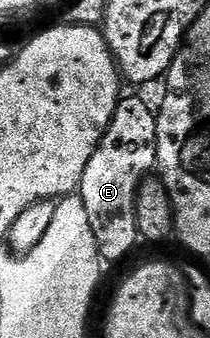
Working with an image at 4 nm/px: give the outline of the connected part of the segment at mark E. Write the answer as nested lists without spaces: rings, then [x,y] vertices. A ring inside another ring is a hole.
[[[120,97],[117,108],[113,112],[113,120],[107,125],[99,147],[89,156],[89,164],[85,164],[85,172],[81,176],[78,196],[85,200],[85,212],[89,215],[89,225],[93,227],[93,236],[97,240],[99,257],[104,263],[119,262],[135,245],[140,245],[141,239],[137,228],[137,192],[144,178],[148,177],[147,166],[154,167],[157,159],[157,114],[139,98]]]

